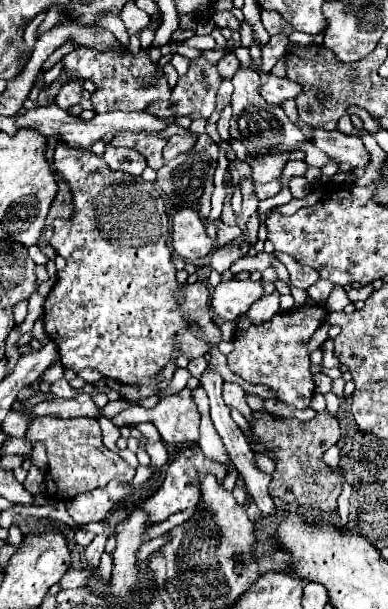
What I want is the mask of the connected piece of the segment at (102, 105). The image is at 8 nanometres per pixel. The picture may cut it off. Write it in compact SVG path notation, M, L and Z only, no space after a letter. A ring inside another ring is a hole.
M78 46L68 56L64 56L62 68L68 70L70 74L88 78L90 82L94 82L98 86L98 92L94 92L90 96L96 112L110 112L110 110L122 110L122 112L134 112L136 110L138 112L138 110L146 110L146 106L150 102L170 98L170 88L166 84L164 74L160 72L156 76L158 64L150 62L150 56L146 52L142 52L142 50L140 50L138 56L134 56L128 50L126 52L100 54L94 48L88 48L88 46L80 48ZM142 82L154 82L154 86L152 88L142 88Z

